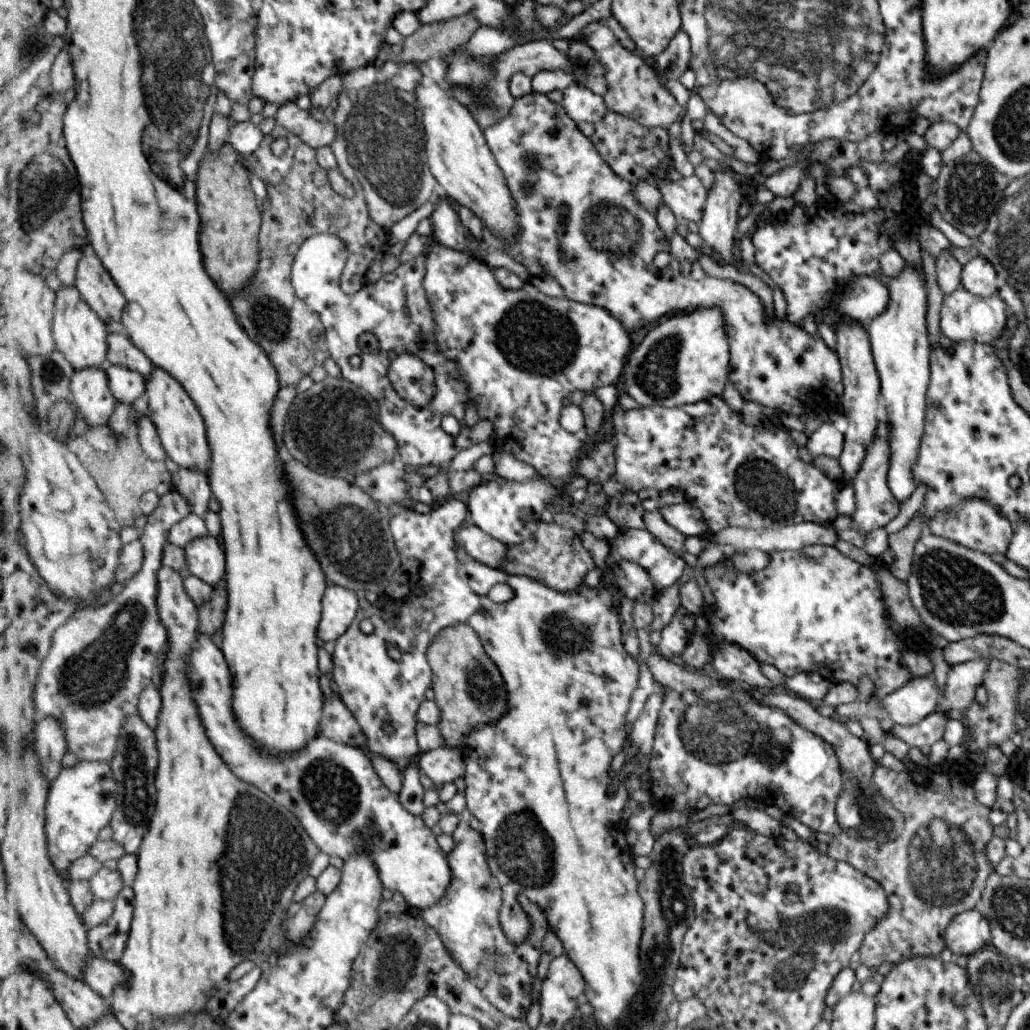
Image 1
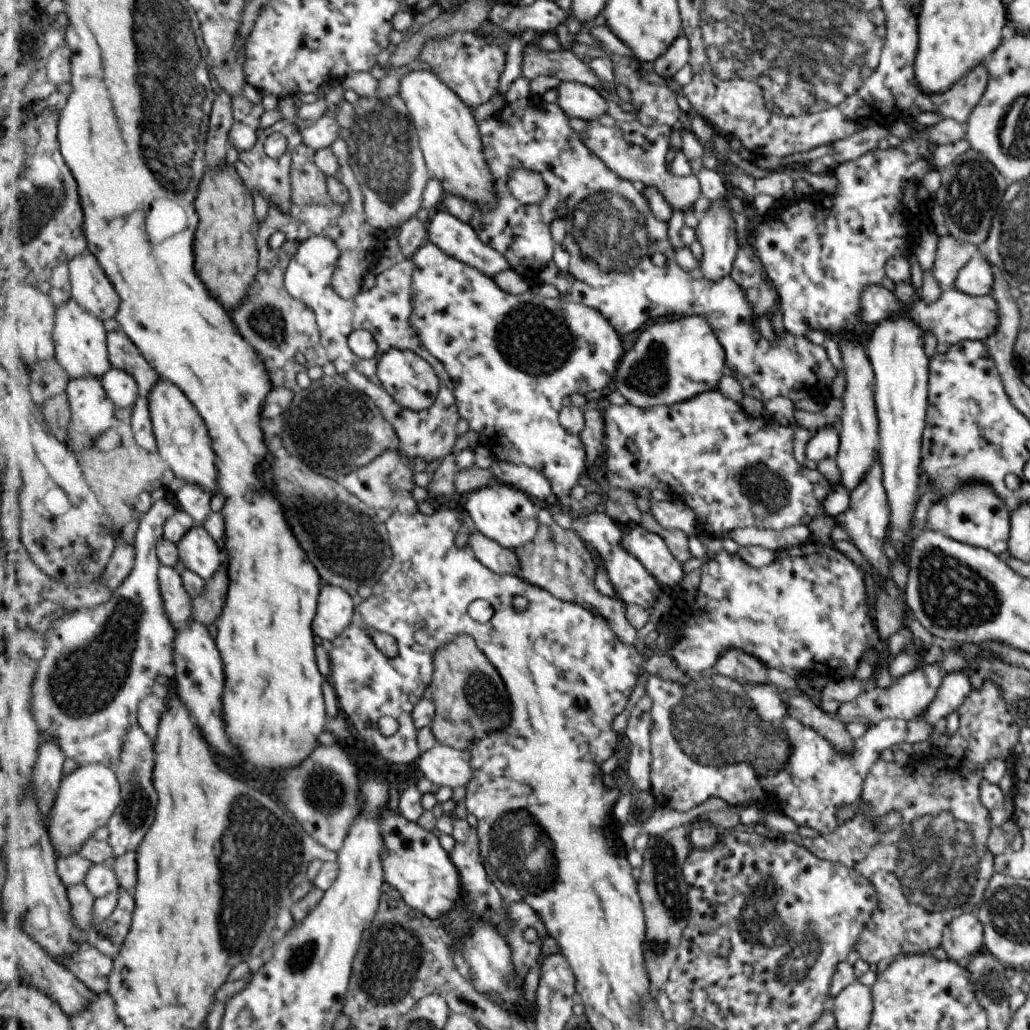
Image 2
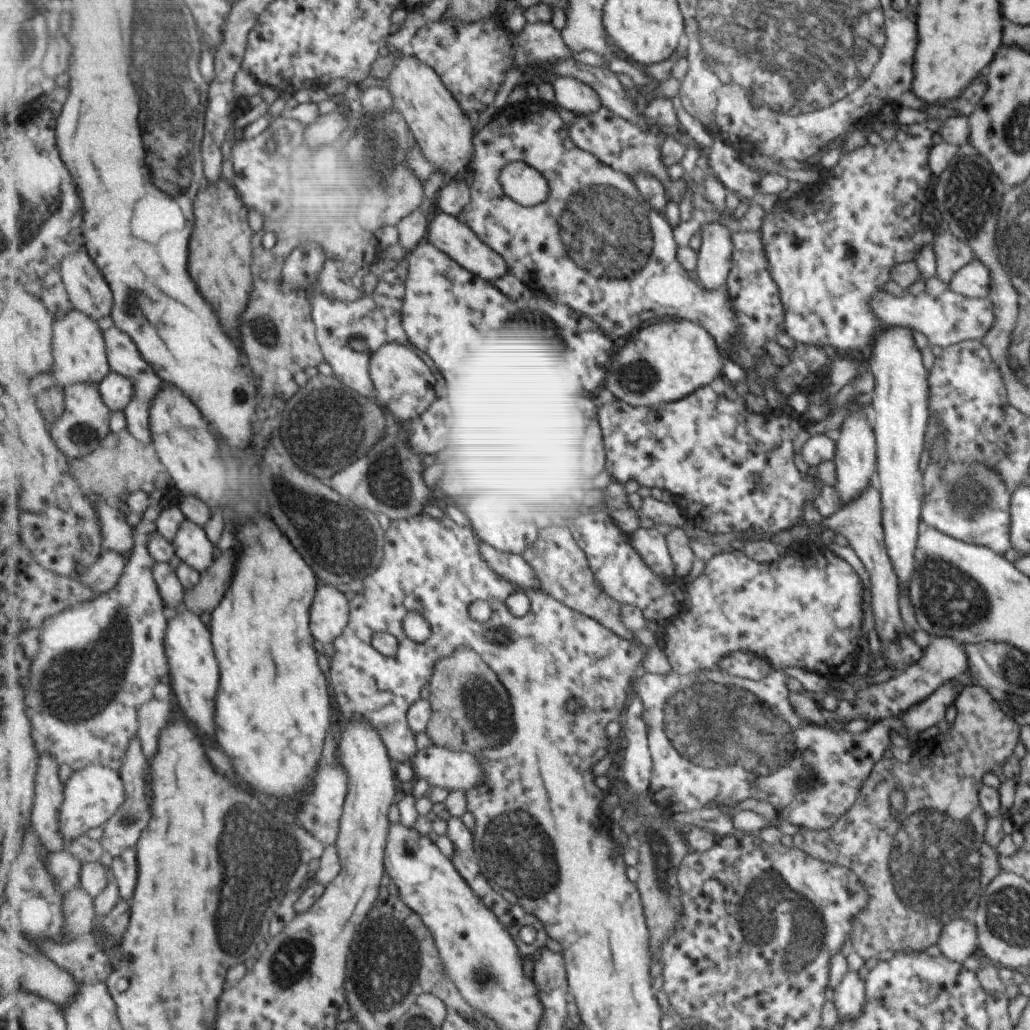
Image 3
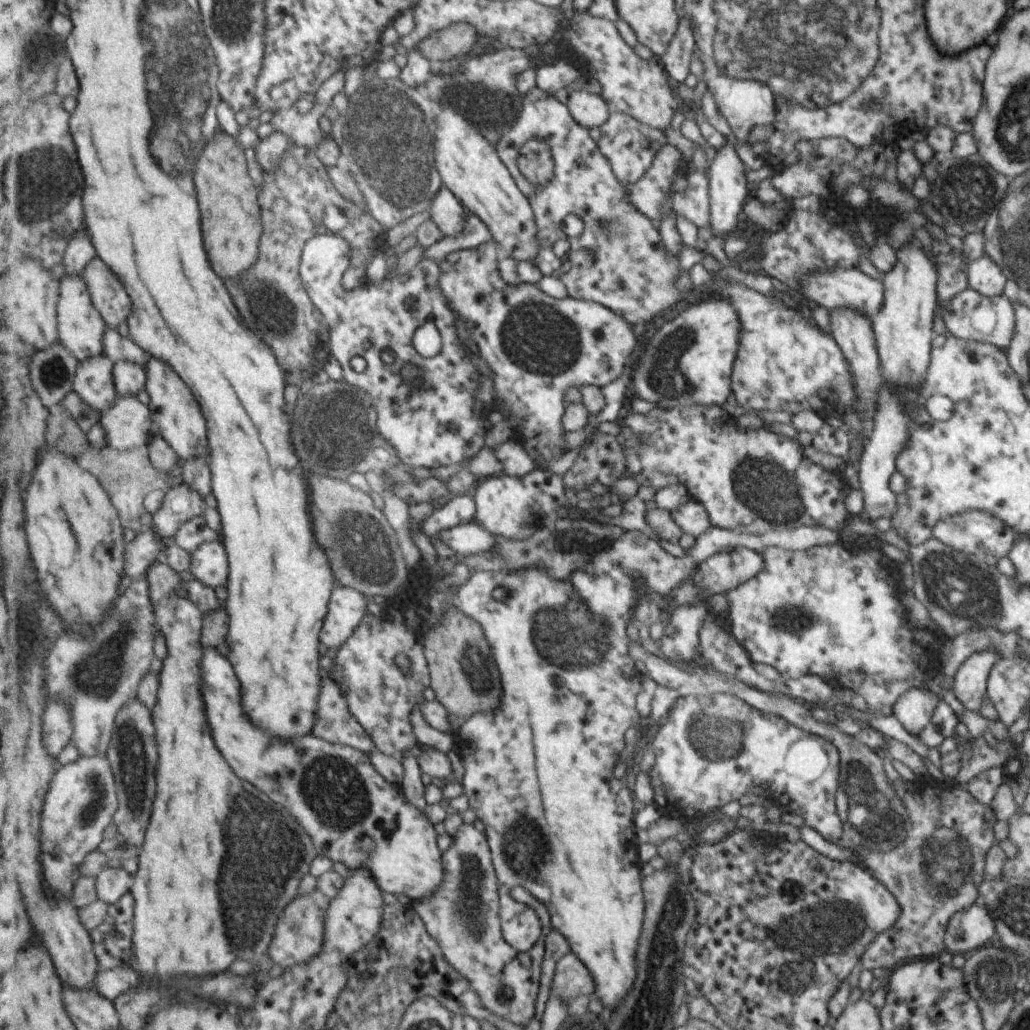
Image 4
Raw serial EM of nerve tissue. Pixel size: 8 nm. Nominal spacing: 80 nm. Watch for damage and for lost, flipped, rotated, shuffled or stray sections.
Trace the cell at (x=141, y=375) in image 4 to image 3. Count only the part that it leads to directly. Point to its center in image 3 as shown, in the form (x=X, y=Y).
(x=118, y=391)

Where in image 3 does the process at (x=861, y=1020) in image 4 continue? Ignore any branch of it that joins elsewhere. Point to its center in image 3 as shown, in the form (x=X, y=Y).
(x=848, y=999)

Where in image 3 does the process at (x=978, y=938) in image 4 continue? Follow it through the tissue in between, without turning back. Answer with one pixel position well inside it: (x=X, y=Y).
(x=958, y=941)

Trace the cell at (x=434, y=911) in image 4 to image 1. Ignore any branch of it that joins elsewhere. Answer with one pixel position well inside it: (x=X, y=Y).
(x=469, y=919)

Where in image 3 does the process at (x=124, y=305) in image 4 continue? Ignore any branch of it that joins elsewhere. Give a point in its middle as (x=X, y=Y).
(x=89, y=292)

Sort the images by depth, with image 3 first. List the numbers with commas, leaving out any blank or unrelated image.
3, 2, 1, 4

